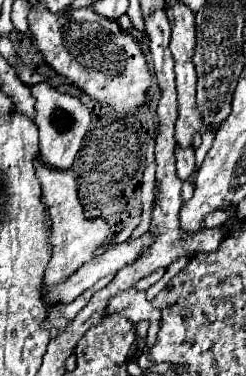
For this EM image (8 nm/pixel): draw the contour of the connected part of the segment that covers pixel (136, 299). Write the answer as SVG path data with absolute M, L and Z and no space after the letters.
M134 287L128 291L122 291L114 299L110 299L106 317L114 315L114 313L128 317L132 323L138 323L142 319L146 319L150 323L160 321L160 311L150 305L150 301L144 297L144 291L136 291Z

